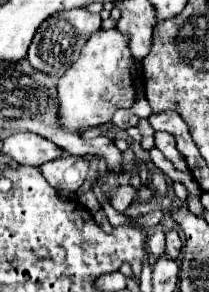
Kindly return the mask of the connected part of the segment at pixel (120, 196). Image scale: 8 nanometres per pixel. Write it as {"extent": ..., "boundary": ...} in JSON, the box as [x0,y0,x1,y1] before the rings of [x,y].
{"extent":[108,186,136,212],"boundary":[[[116,186],[116,188],[110,188],[108,192],[108,198],[110,198],[110,204],[118,210],[118,212],[124,212],[132,198],[136,196],[136,190],[132,186]]]}

